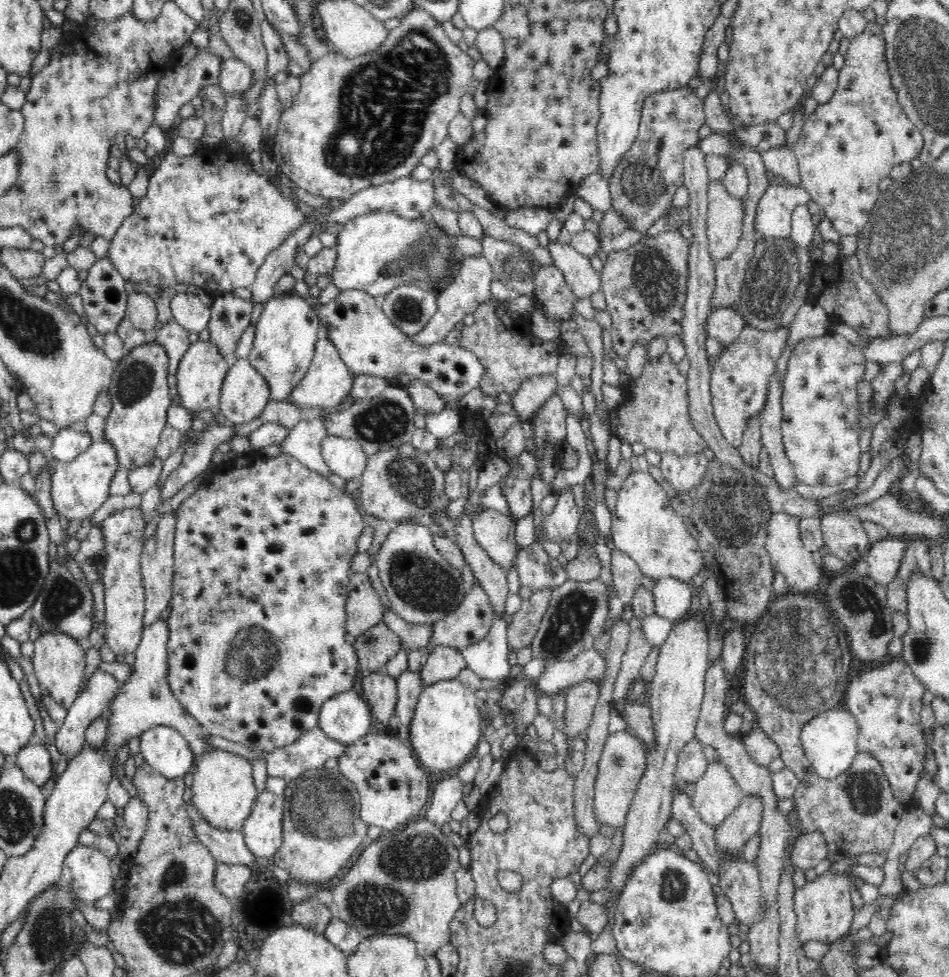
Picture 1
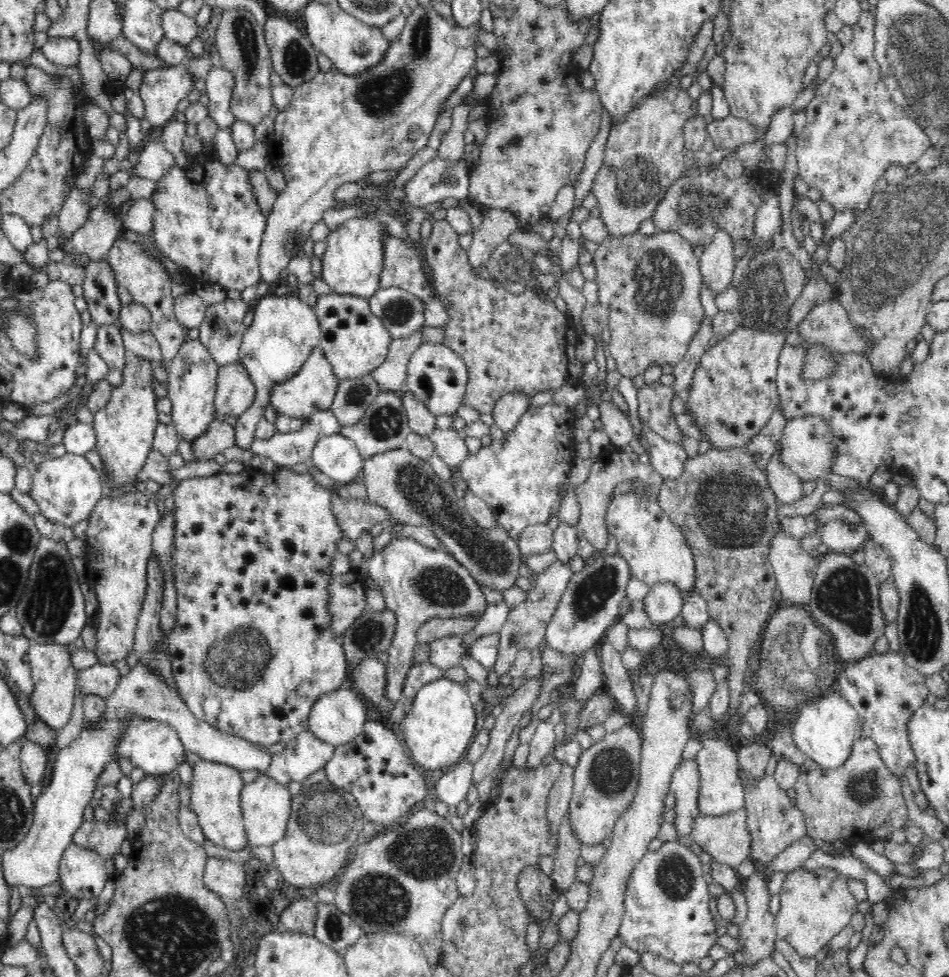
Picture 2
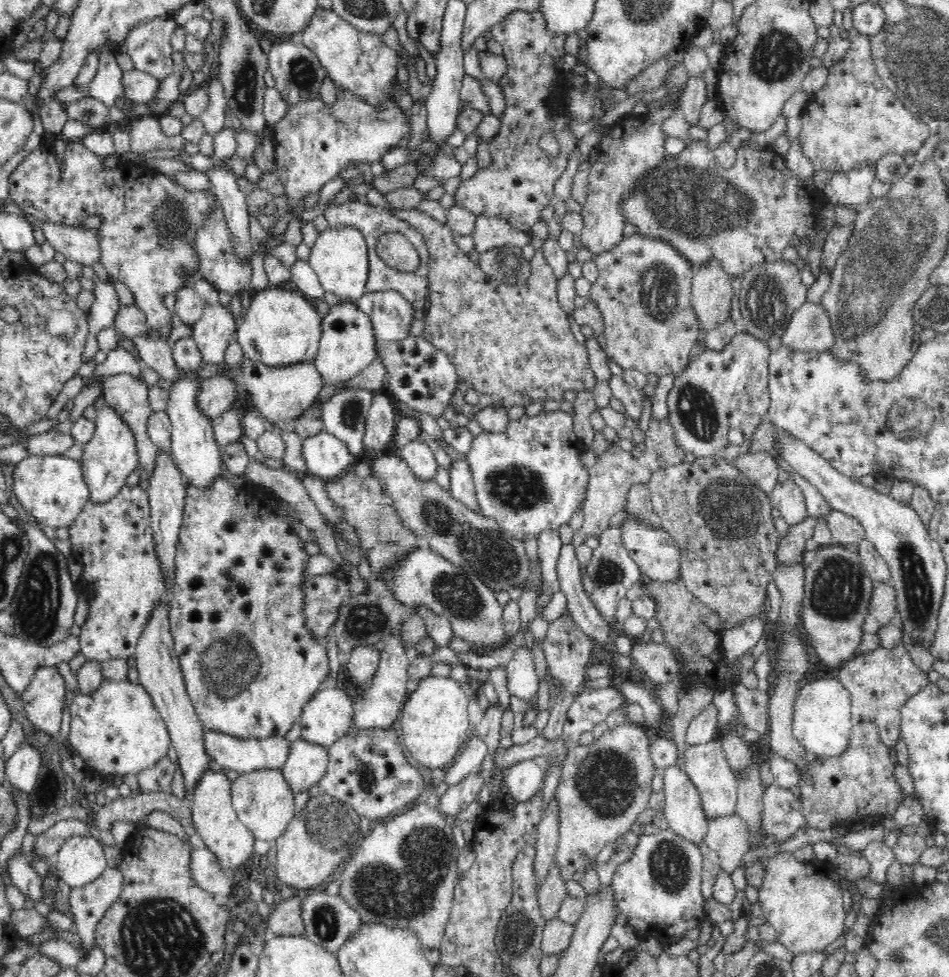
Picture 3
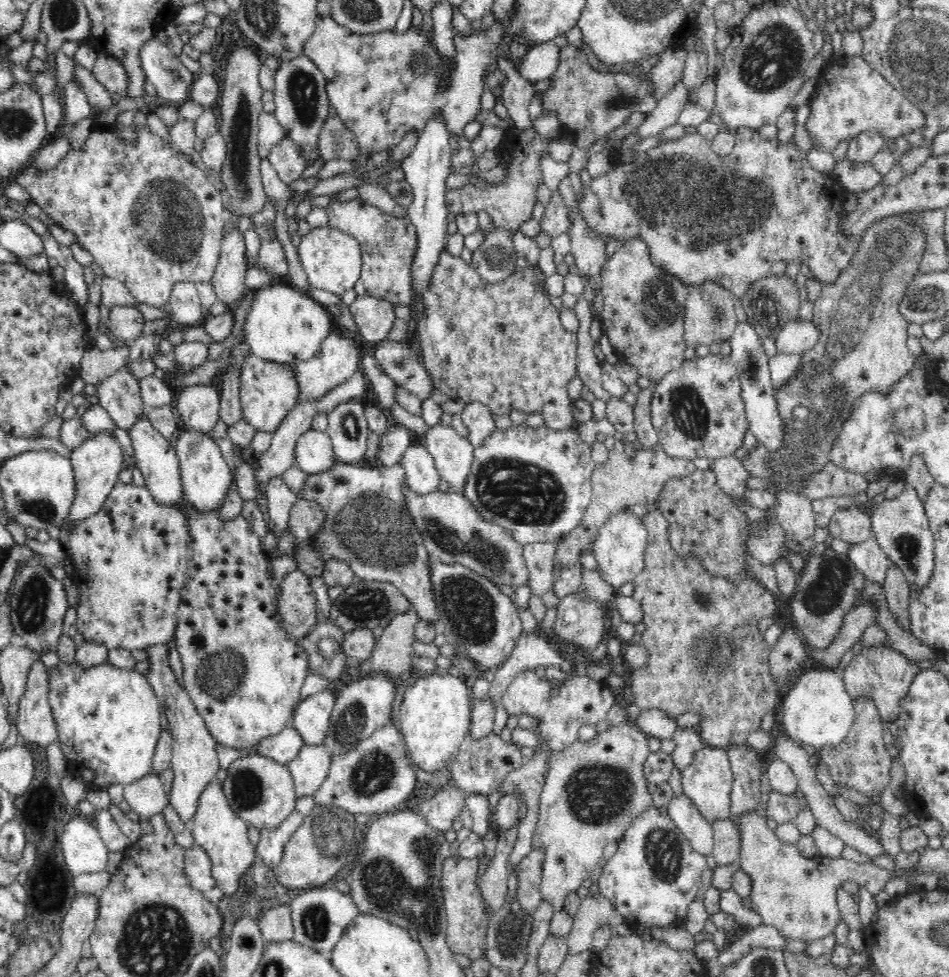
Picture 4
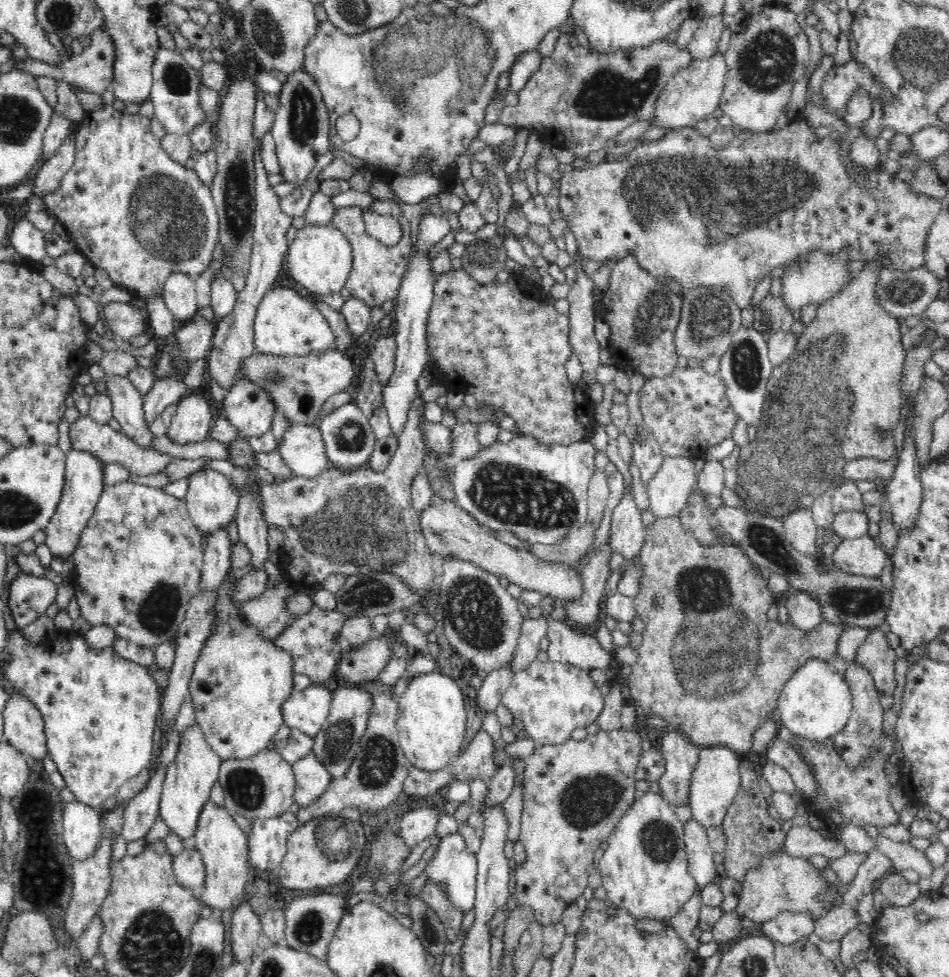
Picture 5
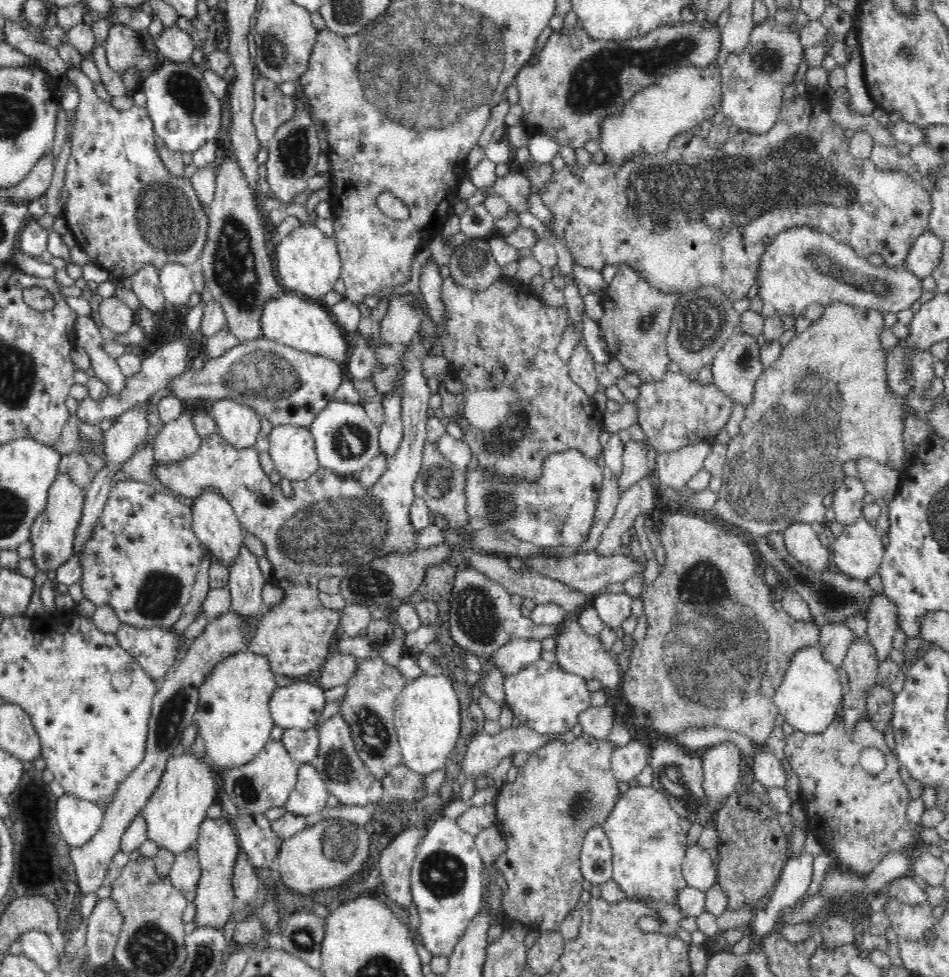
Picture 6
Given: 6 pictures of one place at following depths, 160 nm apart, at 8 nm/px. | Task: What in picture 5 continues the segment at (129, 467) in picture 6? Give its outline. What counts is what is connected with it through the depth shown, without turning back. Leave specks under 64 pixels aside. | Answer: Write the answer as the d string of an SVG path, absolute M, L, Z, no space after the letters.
M154 436L152 438L151 448L160 453L165 453L174 459L185 459L197 461L199 460L227 460L228 452L226 452L227 443L216 441L216 439L208 438L200 442L189 442L180 444L174 442L171 438L164 436Z

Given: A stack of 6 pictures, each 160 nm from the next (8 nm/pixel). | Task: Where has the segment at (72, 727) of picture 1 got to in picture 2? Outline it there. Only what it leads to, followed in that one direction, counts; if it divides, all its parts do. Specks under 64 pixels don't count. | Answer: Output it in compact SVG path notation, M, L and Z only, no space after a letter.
M94 664L90 668L77 671L77 686L82 696L98 694L105 700L114 692L120 680L120 672L114 665Z

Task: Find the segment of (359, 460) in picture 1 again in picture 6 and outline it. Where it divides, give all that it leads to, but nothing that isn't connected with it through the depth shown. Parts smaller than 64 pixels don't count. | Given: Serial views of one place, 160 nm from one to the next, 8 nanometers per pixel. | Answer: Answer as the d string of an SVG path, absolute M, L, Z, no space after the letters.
M273 427L268 434L268 454L275 469L290 481L308 479L321 468L309 427Z

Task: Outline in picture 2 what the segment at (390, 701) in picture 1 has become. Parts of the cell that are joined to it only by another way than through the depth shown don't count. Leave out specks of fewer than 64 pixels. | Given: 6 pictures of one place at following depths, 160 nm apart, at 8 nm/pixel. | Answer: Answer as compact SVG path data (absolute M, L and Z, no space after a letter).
M377 657L364 658L349 672L352 673L352 688L378 706L384 694L385 665Z

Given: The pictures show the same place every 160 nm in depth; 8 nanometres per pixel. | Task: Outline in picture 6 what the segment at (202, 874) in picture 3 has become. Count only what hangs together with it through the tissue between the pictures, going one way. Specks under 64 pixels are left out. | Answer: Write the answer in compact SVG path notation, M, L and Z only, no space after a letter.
M194 847L175 856L167 878L176 889L182 892L197 890L197 883L201 878L201 864Z

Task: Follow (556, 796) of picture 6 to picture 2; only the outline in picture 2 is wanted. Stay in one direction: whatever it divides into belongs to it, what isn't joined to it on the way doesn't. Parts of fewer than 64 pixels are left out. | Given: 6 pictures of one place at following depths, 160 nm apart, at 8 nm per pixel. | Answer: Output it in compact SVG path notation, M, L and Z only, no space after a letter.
M628 723L616 731L606 733L602 740L580 752L574 767L568 814L581 846L599 845L604 839L610 838L616 822L630 808L639 786L642 748L643 737L639 727Z

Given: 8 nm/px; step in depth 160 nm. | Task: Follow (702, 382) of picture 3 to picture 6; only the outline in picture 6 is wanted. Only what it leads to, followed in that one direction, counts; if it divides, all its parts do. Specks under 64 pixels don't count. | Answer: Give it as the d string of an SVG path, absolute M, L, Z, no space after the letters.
M667 372L658 381L642 382L638 403L638 424L649 446L659 453L678 450L696 441L714 440L716 432L726 426L733 404L713 383L694 382L685 374Z

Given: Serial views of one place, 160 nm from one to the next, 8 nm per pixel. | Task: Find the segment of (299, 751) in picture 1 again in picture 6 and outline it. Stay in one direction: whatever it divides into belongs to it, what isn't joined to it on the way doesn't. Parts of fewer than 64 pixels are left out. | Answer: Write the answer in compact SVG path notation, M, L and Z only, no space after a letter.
M301 763L297 781L285 803L287 813L300 817L316 818L328 800L328 789L320 772L312 763Z

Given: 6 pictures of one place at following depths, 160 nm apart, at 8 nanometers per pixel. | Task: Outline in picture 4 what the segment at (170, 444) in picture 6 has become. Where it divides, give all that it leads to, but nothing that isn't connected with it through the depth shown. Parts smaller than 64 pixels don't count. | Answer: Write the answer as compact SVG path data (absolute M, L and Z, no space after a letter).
M210 385L182 387L174 402L181 428L202 434L211 434L219 419L220 406L220 392Z

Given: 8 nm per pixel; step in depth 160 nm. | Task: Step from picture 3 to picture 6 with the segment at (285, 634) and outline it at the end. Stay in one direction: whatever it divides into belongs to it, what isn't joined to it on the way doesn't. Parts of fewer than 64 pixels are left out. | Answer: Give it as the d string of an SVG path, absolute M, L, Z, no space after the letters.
M244 649L232 653L222 664L216 665L201 686L199 705L193 718L198 723L197 734L205 742L207 758L218 771L247 765L264 748L265 743L270 739L270 732L274 728L268 702L272 692L278 688L276 674L269 668L268 661L264 657Z

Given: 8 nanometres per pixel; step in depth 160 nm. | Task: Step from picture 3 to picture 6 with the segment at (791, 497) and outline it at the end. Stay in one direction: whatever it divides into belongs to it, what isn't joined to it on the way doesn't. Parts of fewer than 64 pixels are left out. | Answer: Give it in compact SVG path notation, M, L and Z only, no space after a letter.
M796 522L784 530L784 546L797 564L811 572L833 569L830 547L822 545L821 536L810 525Z

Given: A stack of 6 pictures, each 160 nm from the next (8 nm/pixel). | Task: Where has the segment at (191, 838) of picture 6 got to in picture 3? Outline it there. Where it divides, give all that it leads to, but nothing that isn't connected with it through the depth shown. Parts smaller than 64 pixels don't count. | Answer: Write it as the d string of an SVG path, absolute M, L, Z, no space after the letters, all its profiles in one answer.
M168 604L161 605L154 614L148 626L143 630L135 648L133 657L136 659L136 668L139 674L140 684L149 692L155 707L166 723L169 740L176 750L179 759L179 767L184 776L185 792L187 800L202 780L203 774L208 772L210 753L206 749L205 730L202 721L196 714L191 698L187 693L181 666L173 649L173 636L170 632Z

